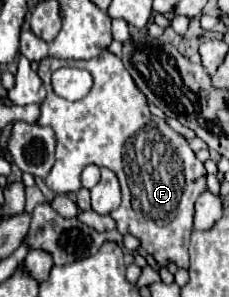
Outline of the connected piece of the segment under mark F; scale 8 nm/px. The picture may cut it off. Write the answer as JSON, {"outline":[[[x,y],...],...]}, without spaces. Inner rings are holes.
{"outline":[[[107,49],[101,51],[99,57],[93,57],[89,61],[63,61],[63,59],[47,57],[39,63],[39,77],[47,89],[47,97],[41,103],[41,115],[37,123],[43,127],[51,127],[55,131],[55,141],[57,141],[55,165],[45,179],[47,187],[57,194],[78,192],[82,188],[81,172],[87,165],[95,164],[113,169],[119,177],[121,193],[123,193],[123,201],[119,209],[109,213],[117,223],[117,231],[121,235],[129,233],[137,237],[141,241],[141,247],[147,253],[151,253],[157,259],[157,263],[165,265],[167,261],[173,261],[177,267],[187,269],[189,267],[189,235],[193,231],[193,203],[207,189],[205,167],[189,149],[187,141],[179,133],[175,133],[165,121],[151,121],[145,95],[137,89],[129,71],[123,67],[121,59],[115,57]],[[61,67],[79,67],[91,73],[93,87],[87,97],[83,97],[81,101],[67,101],[53,93],[51,73]]]}

